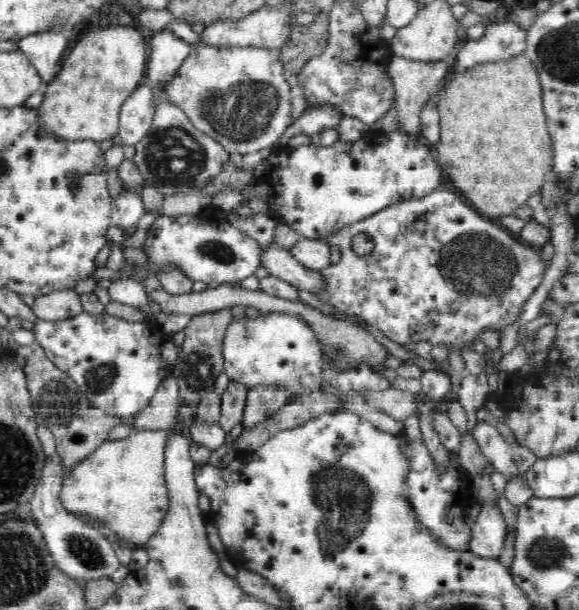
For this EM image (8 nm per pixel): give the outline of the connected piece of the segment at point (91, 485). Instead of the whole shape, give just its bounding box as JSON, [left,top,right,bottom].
[60,430,169,546]

